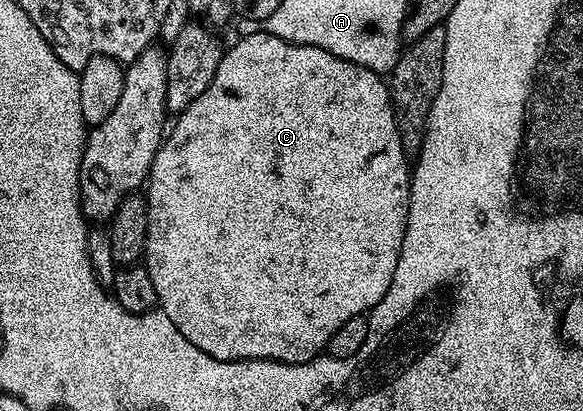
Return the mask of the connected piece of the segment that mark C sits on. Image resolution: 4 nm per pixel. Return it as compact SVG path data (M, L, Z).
M262 30L239 36L232 48L228 47L223 53L221 62L217 66L217 74L213 74L213 82L209 82L209 90L201 94L187 107L184 112L178 113L166 133L163 144L157 150L151 173L147 176L145 195L147 197L147 241L143 247L142 263L145 265L149 278L153 278L153 290L157 290L158 307L167 315L169 322L197 346L205 354L218 360L280 360L286 364L300 364L315 359L326 349L329 338L337 334L340 326L345 326L349 318L370 313L385 298L389 290L389 282L393 282L393 270L397 270L397 258L401 254L401 242L405 238L405 226L409 214L409 194L411 193L411 168L409 154L403 148L399 137L399 127L393 114L391 105L391 90L388 81L380 73L365 70L365 66L357 66L345 58L337 58L337 54L329 54L329 50L321 50L317 46L308 44L290 44L288 40L277 38L273 34Z

